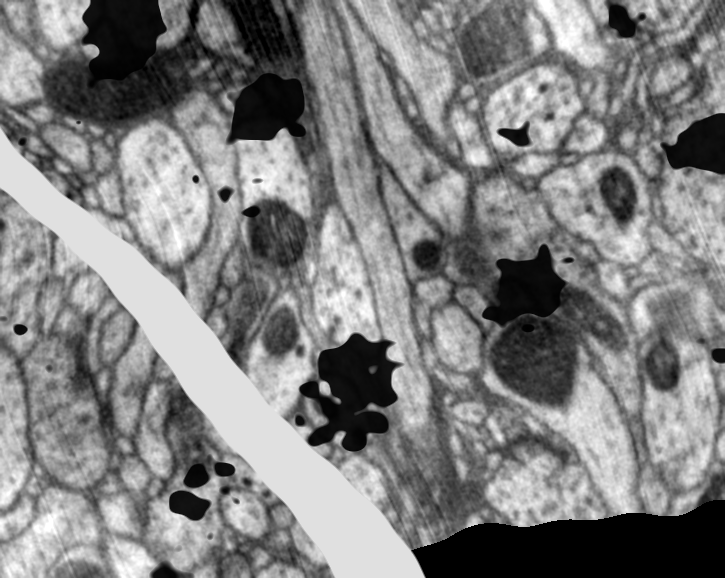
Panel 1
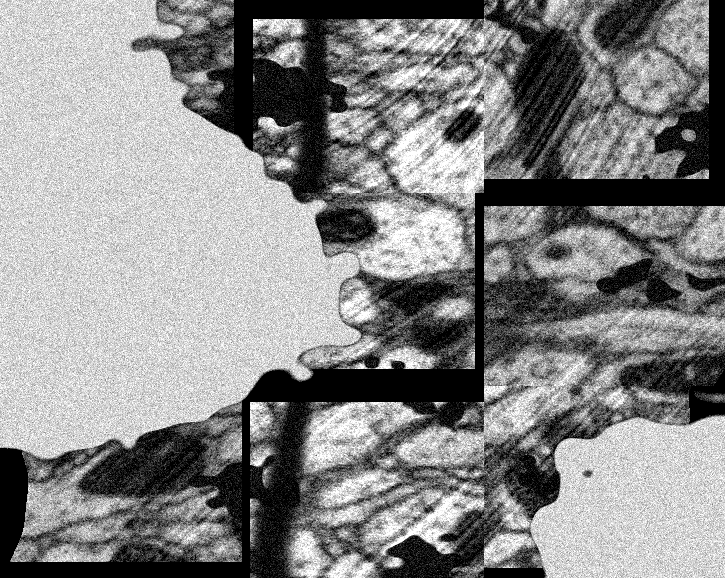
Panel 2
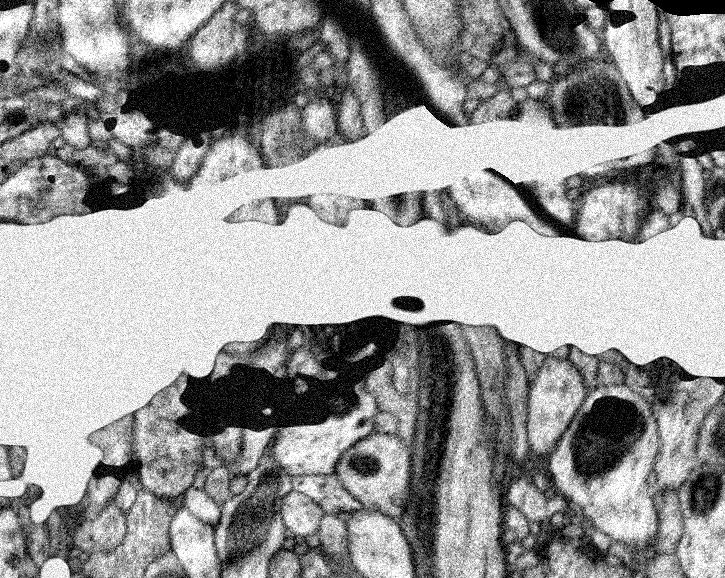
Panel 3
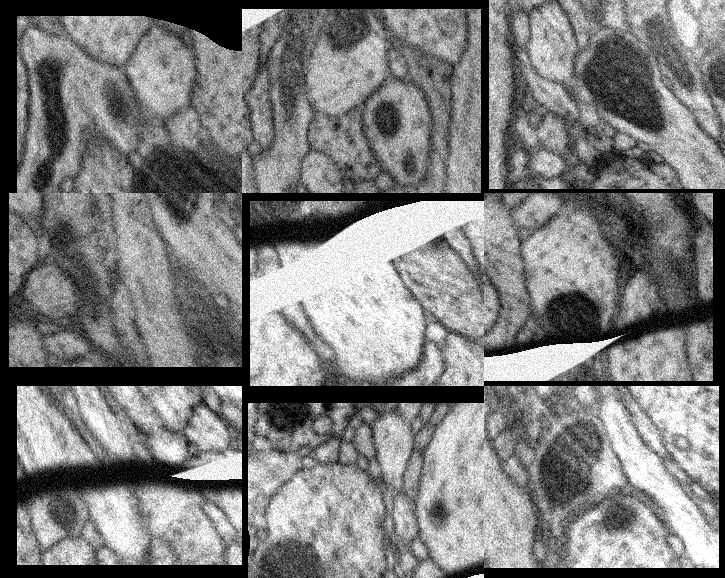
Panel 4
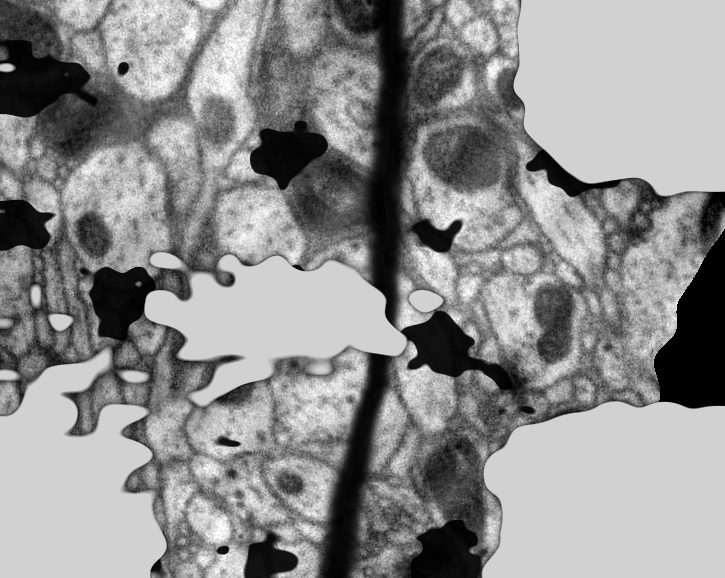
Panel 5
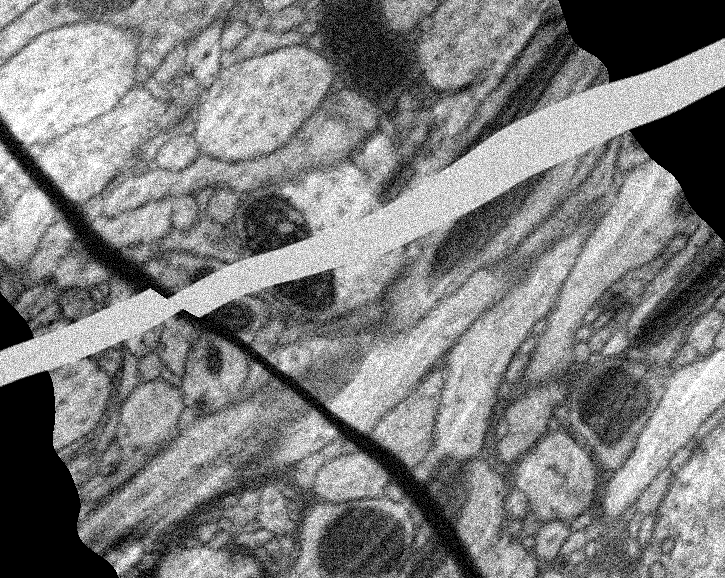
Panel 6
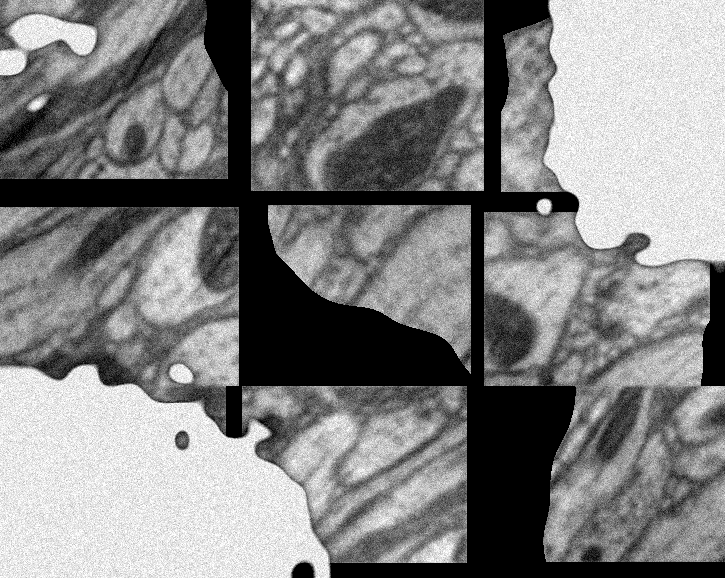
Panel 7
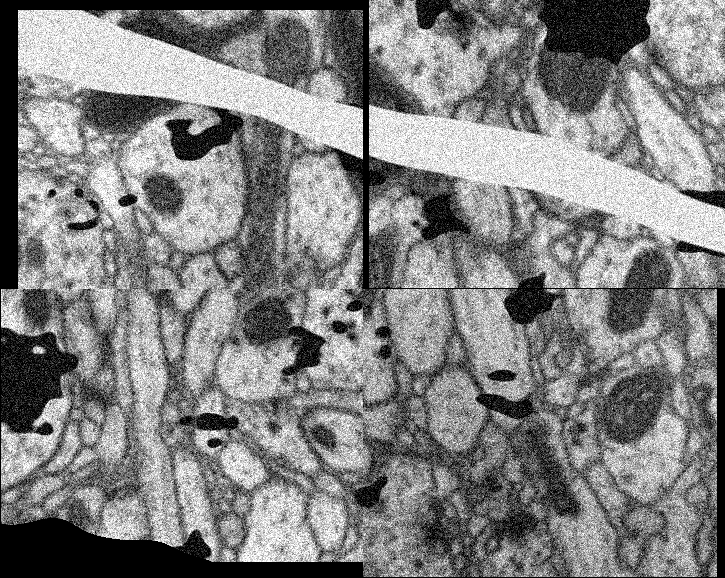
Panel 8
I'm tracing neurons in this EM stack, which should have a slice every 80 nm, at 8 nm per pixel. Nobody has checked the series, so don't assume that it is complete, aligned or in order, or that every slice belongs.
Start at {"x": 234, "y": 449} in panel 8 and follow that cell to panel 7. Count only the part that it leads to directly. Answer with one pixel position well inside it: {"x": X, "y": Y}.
{"x": 195, "y": 148}

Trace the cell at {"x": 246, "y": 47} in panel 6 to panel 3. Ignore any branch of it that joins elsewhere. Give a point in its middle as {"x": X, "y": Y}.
{"x": 190, "y": 156}

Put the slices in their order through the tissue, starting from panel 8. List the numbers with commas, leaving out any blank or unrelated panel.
8, 5, 2, 4, 1, 6, 3, 7

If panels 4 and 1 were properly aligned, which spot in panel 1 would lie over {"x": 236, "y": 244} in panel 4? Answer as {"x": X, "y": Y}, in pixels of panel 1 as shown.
{"x": 400, "y": 8}

